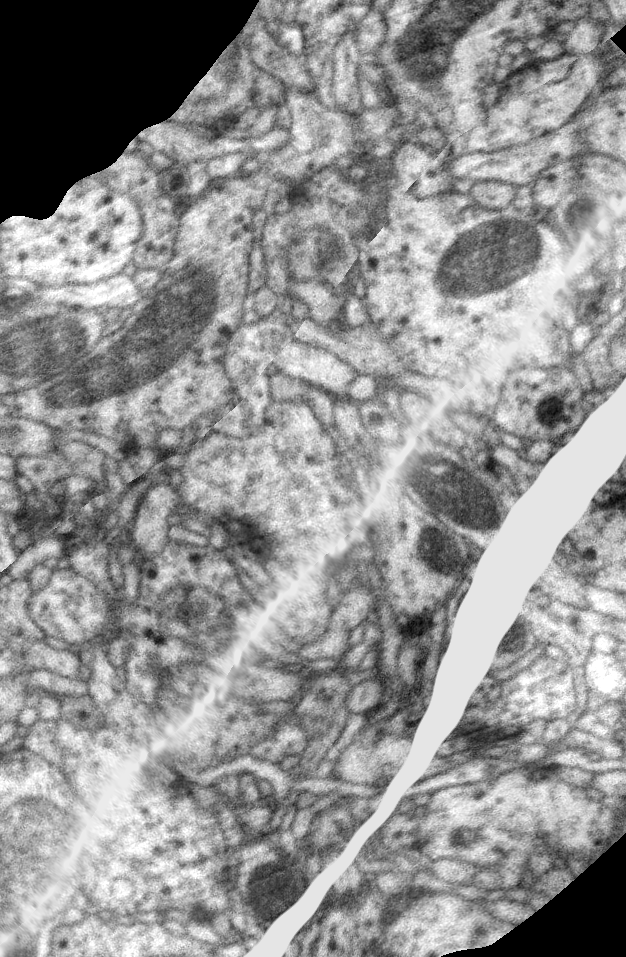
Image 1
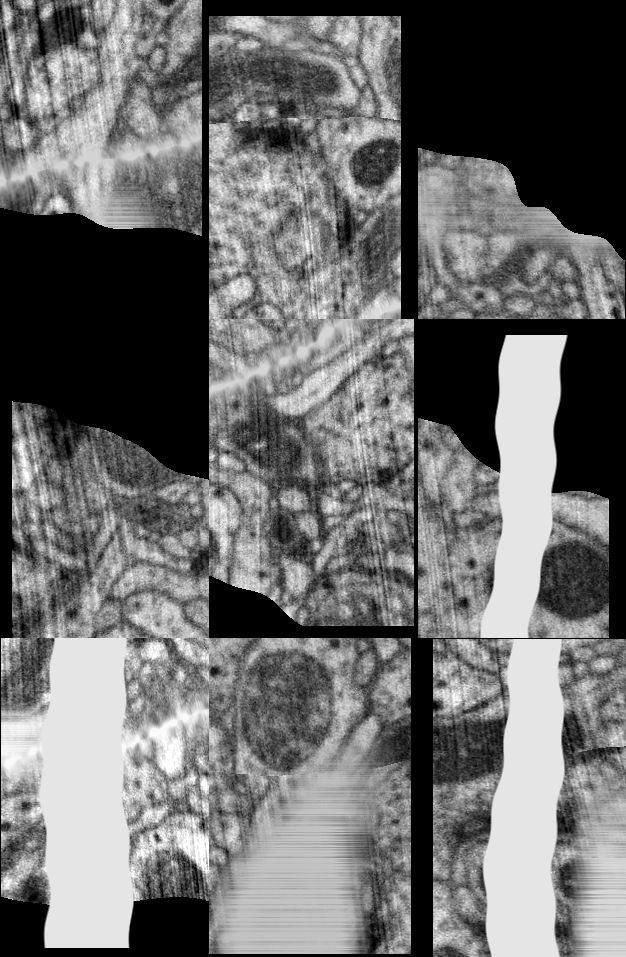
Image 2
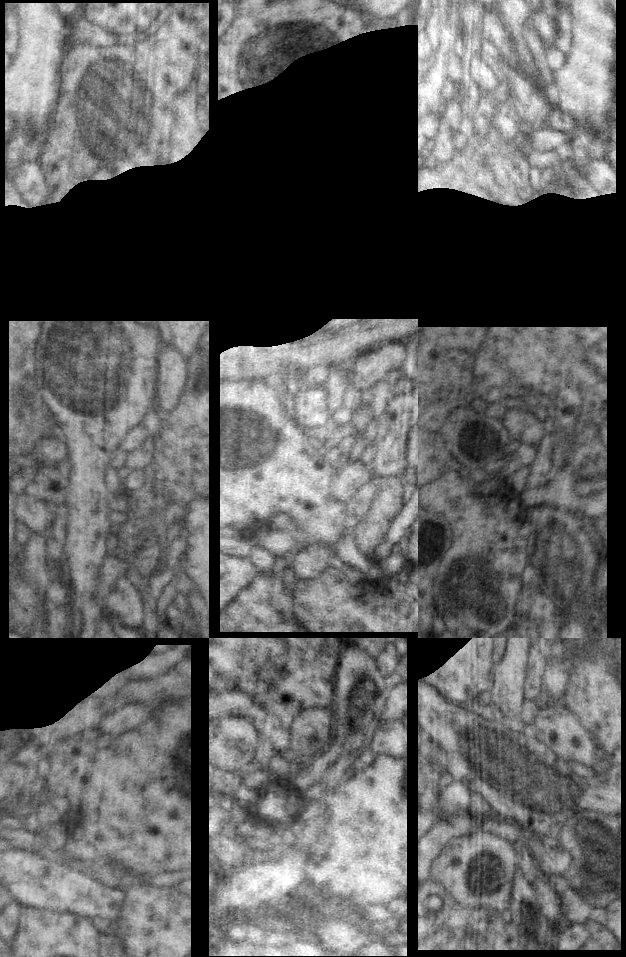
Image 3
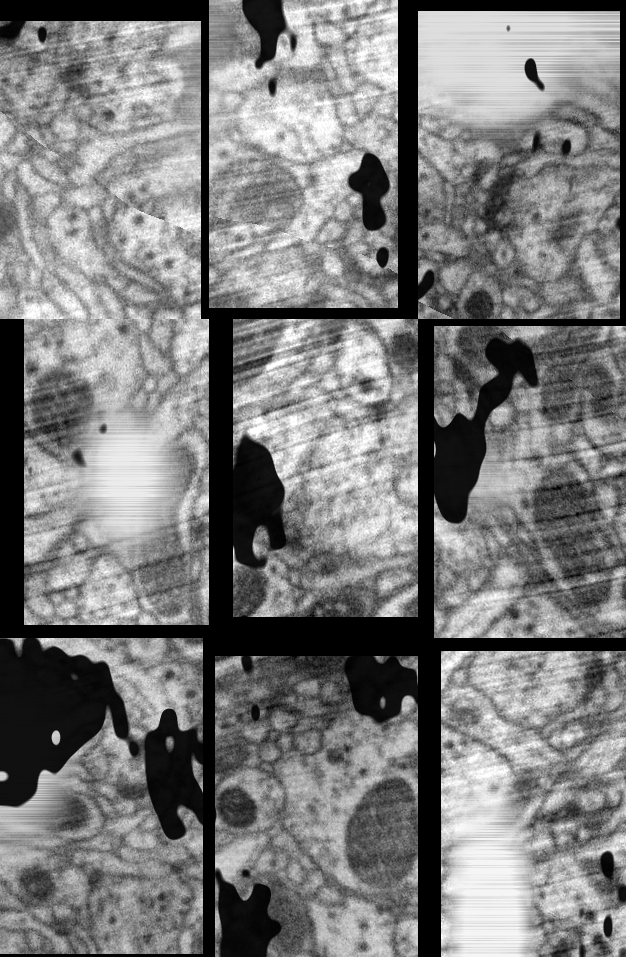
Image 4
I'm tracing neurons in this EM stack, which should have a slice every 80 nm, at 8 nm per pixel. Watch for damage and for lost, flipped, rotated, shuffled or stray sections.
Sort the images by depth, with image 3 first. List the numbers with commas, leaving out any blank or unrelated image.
3, 2, 4, 1

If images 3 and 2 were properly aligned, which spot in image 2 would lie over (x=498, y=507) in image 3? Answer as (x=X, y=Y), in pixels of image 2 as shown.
(x=564, y=934)

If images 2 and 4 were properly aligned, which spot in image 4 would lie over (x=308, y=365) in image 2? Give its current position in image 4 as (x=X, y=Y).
(x=483, y=557)

